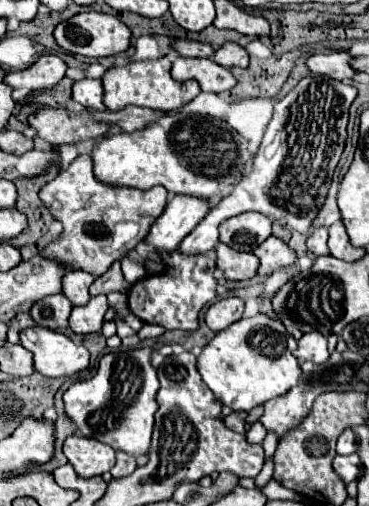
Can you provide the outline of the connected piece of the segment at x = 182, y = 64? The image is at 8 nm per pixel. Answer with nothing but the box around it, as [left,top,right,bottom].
[172,57,236,93]

